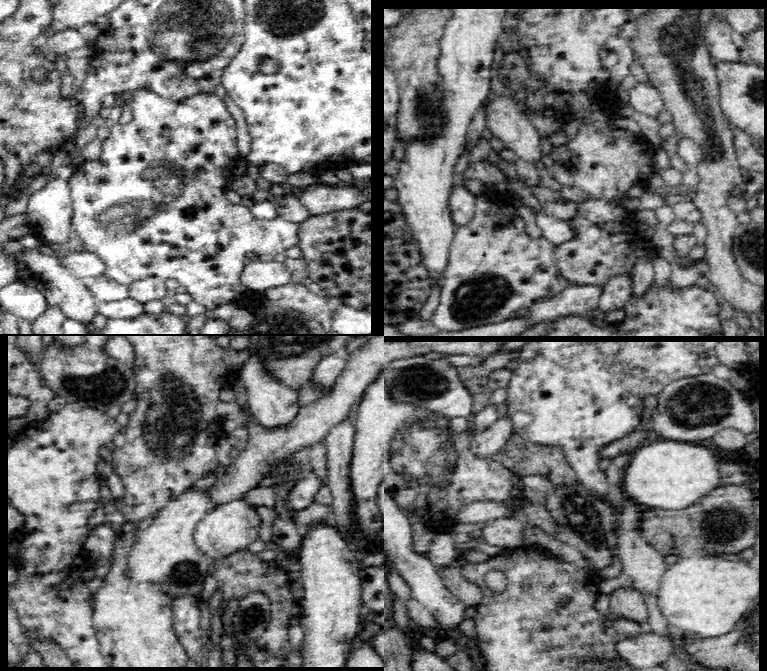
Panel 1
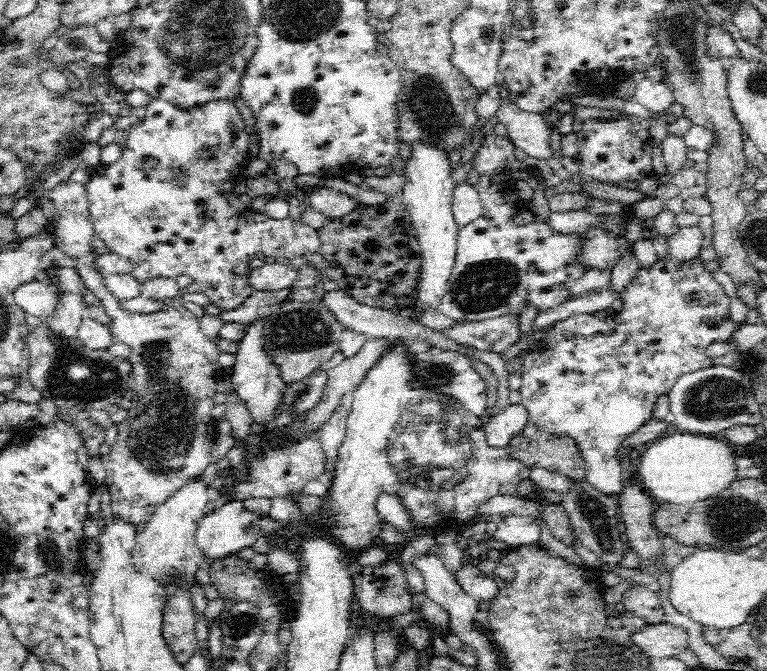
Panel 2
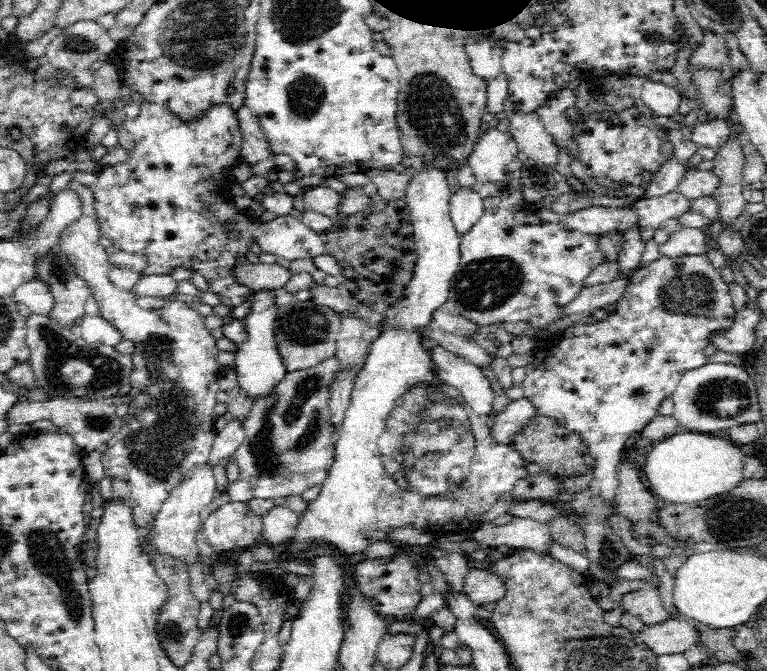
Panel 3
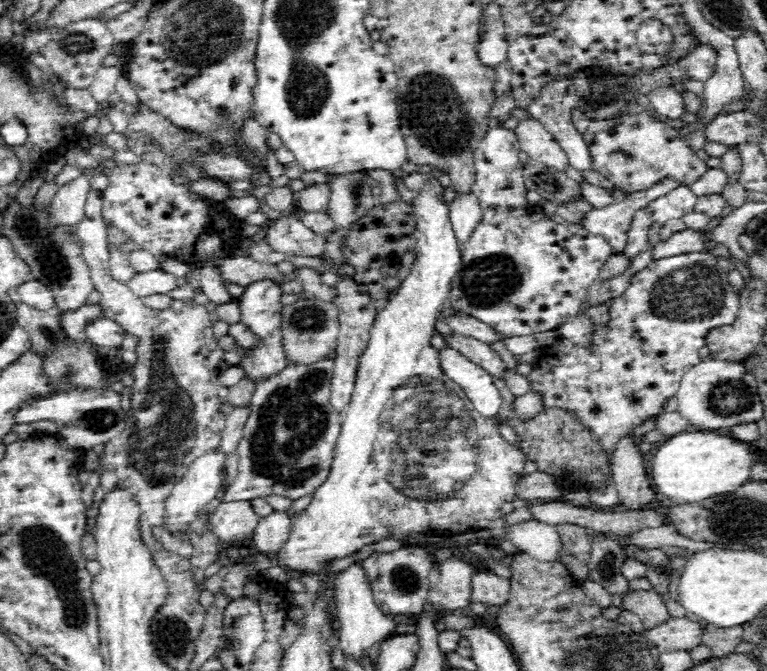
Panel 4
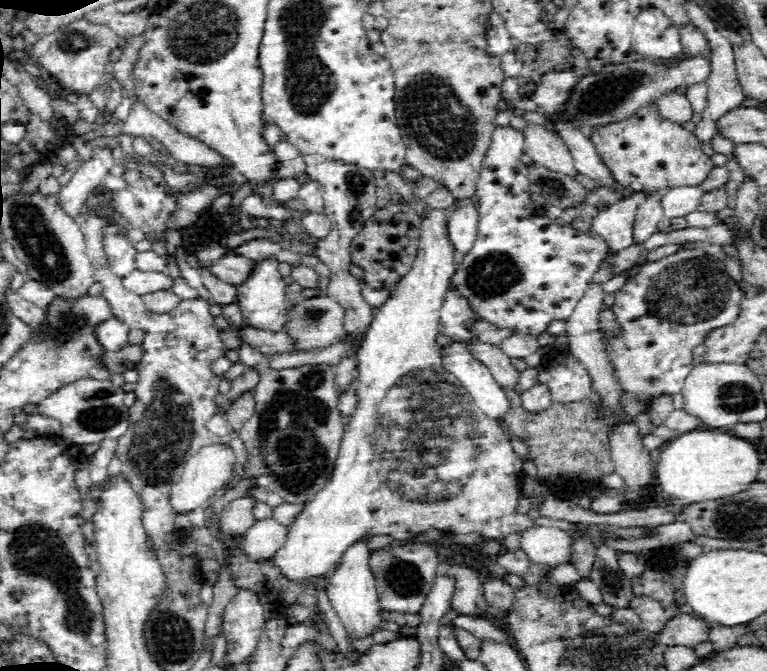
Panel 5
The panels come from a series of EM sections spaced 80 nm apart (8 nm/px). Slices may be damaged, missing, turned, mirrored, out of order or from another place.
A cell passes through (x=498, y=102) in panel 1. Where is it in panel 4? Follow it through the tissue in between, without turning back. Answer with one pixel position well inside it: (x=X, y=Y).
(x=535, y=140)

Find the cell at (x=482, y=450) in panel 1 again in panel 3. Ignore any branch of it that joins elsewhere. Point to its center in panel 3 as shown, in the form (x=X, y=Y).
(x=505, y=427)

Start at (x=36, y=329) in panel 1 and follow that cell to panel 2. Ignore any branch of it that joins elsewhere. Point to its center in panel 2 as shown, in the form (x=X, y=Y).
(x=70, y=312)

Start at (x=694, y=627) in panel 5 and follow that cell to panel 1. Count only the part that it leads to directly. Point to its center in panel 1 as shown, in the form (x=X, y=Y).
(x=647, y=650)

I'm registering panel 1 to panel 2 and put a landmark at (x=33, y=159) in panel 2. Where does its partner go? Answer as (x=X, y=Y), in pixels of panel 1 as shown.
(x=20, y=157)

